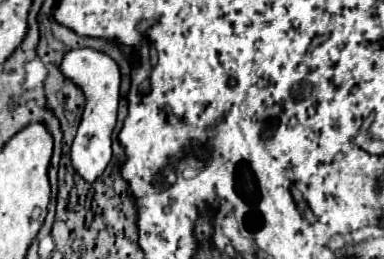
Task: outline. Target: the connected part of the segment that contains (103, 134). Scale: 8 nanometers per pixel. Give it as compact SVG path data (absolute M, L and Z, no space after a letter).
M79 49L79 51L69 51L63 57L61 67L65 73L79 73L79 81L73 81L87 97L85 111L75 135L75 141L71 145L71 165L73 169L85 179L93 181L97 179L105 167L109 165L109 153L111 153L111 131L117 121L117 101L119 101L119 81L121 73L117 63L101 53L101 51L91 51L91 49Z

